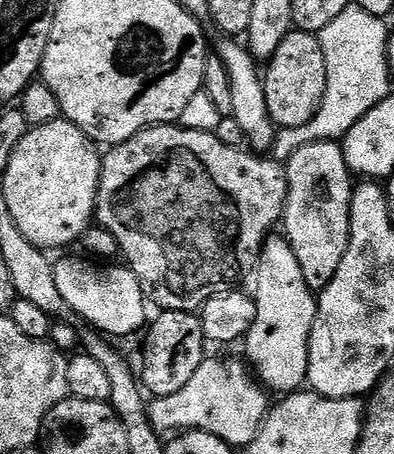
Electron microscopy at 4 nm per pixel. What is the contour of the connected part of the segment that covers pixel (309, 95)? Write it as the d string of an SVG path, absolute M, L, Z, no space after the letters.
M292 29L277 45L277 53L266 64L262 76L267 112L276 128L305 125L322 107L326 91L326 59L320 36L310 31Z

